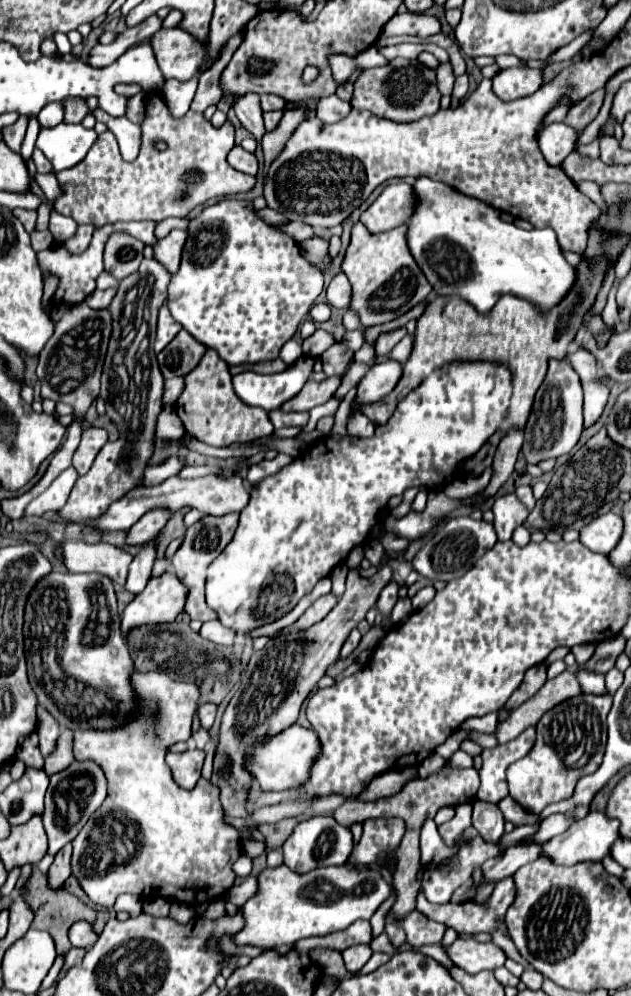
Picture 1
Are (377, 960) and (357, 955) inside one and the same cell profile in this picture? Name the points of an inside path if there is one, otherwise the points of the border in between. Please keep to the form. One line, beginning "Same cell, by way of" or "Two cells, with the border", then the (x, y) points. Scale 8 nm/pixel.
Two cells, with the border (360, 973), (360, 971), (363, 969), (363, 966), (367, 964), (367, 962), (371, 959), (371, 956), (374, 953)

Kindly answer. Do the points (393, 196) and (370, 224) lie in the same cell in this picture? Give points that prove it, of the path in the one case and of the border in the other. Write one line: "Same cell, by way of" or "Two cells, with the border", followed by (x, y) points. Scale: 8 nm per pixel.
Same cell, by way of (389, 207)

